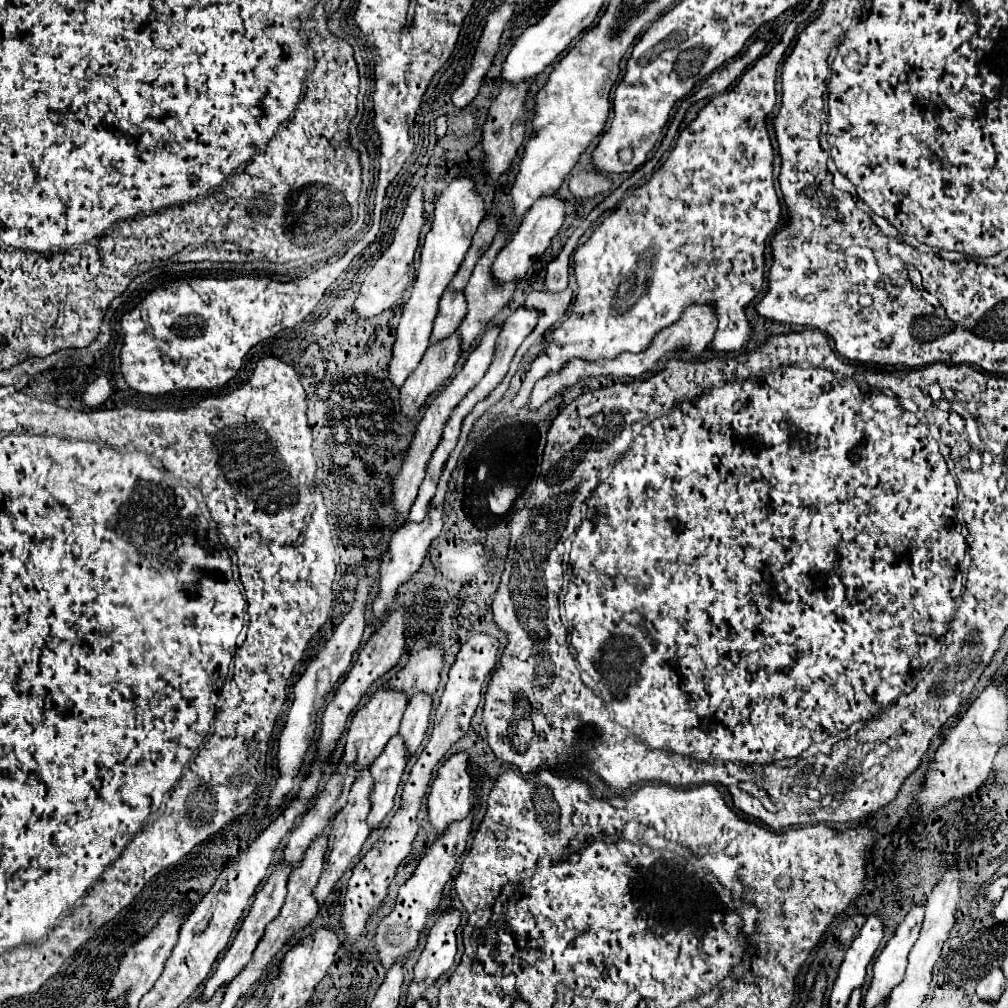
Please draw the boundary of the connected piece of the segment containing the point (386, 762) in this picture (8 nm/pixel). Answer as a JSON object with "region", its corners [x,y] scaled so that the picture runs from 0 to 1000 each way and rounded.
{"region":[[[391,730],[385,734],[383,742],[371,754],[367,766],[371,772],[371,784],[369,784],[369,804],[365,808],[365,819],[373,823],[379,815],[379,812],[389,804],[391,790],[397,778],[397,772],[405,758],[405,742],[403,736],[399,736],[399,730]]]}

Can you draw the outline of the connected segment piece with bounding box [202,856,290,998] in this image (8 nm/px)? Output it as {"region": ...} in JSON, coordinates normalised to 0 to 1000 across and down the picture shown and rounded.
{"region":[[[278,849],[278,853],[272,857],[272,861],[270,861],[270,865],[268,865],[268,869],[266,869],[266,873],[264,873],[264,877],[254,885],[254,893],[250,895],[250,899],[248,899],[244,911],[240,913],[238,923],[236,923],[236,927],[234,927],[230,938],[224,942],[222,950],[216,954],[214,964],[212,964],[212,966],[208,968],[208,972],[204,974],[204,980],[202,980],[202,984],[200,984],[202,990],[212,988],[212,984],[216,982],[216,978],[228,976],[228,974],[238,966],[238,962],[248,954],[250,944],[252,944],[256,933],[260,931],[260,925],[262,925],[264,917],[266,917],[268,913],[272,913],[272,909],[276,909],[276,905],[278,905],[278,901],[280,901],[280,897],[282,897],[282,891],[284,891],[284,873],[286,873],[286,869],[288,869],[288,857],[284,857],[284,855],[282,855],[282,849]]]}

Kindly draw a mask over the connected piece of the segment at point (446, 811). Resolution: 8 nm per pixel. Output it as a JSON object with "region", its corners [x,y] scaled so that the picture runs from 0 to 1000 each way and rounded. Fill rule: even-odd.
{"region":[[[452,746],[435,762],[433,774],[427,778],[425,788],[425,810],[435,827],[446,815],[462,812],[468,802],[466,794],[466,768],[462,766],[464,748]]]}

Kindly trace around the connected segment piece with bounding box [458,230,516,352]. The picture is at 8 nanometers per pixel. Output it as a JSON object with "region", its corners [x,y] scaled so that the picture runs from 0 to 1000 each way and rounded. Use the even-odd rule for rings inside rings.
{"region":[[[496,228],[496,230],[490,234],[490,240],[486,242],[486,246],[484,246],[484,248],[478,252],[478,256],[474,258],[474,262],[472,262],[468,274],[466,274],[466,280],[464,280],[464,284],[460,286],[462,300],[464,300],[464,312],[462,312],[460,319],[458,319],[456,325],[454,325],[456,331],[458,331],[458,349],[466,345],[466,341],[470,339],[470,335],[472,335],[474,331],[480,331],[480,327],[484,325],[488,313],[492,313],[492,312],[506,300],[506,296],[508,296],[508,290],[510,290],[510,284],[512,284],[512,282],[510,282],[510,280],[494,282],[494,280],[490,278],[490,274],[488,274],[488,260],[490,260],[490,256],[492,256],[492,252],[494,252],[494,250],[500,246],[500,242],[504,240],[504,234],[506,234],[506,230],[500,230],[500,228]]]}

